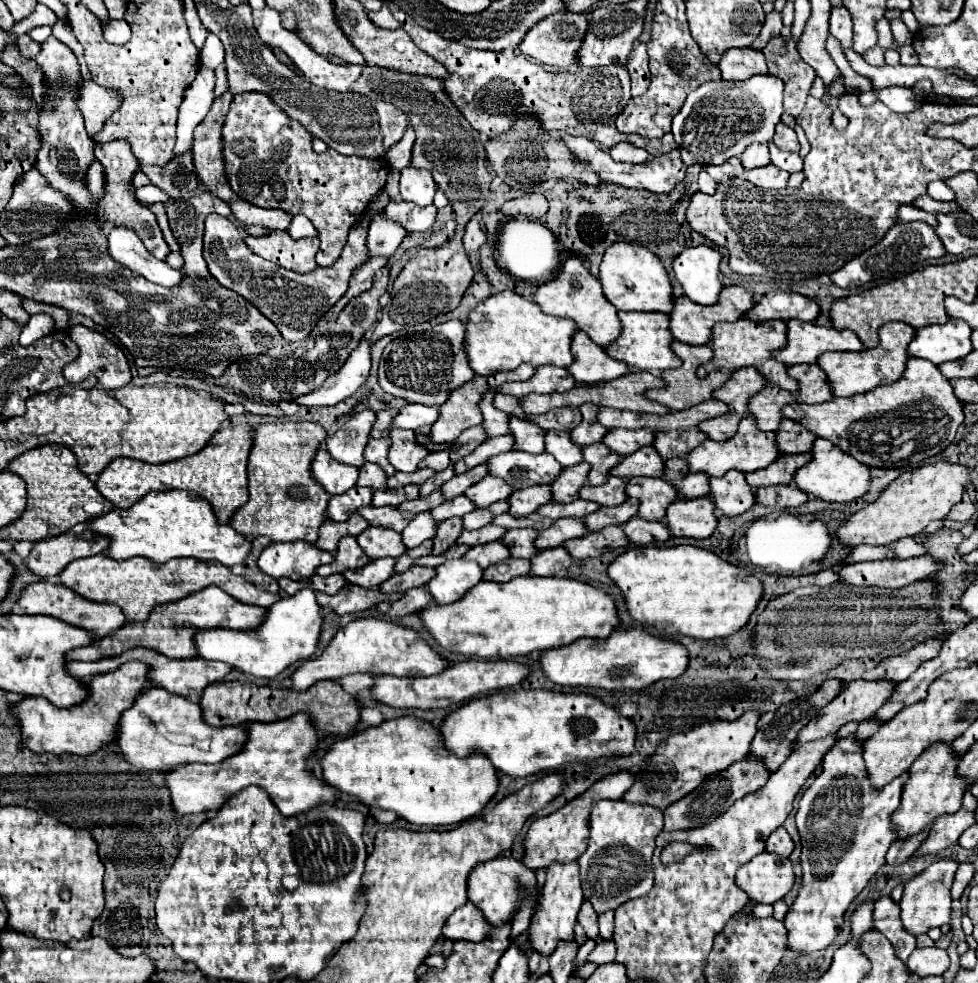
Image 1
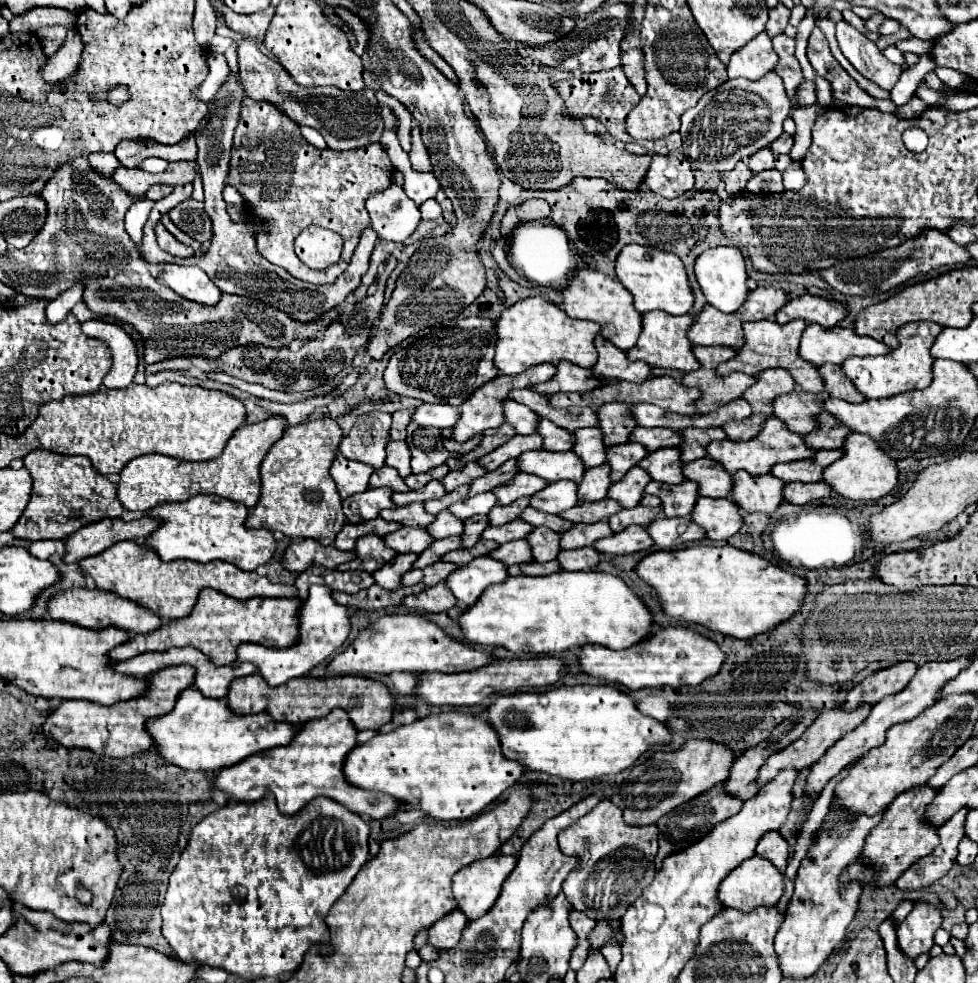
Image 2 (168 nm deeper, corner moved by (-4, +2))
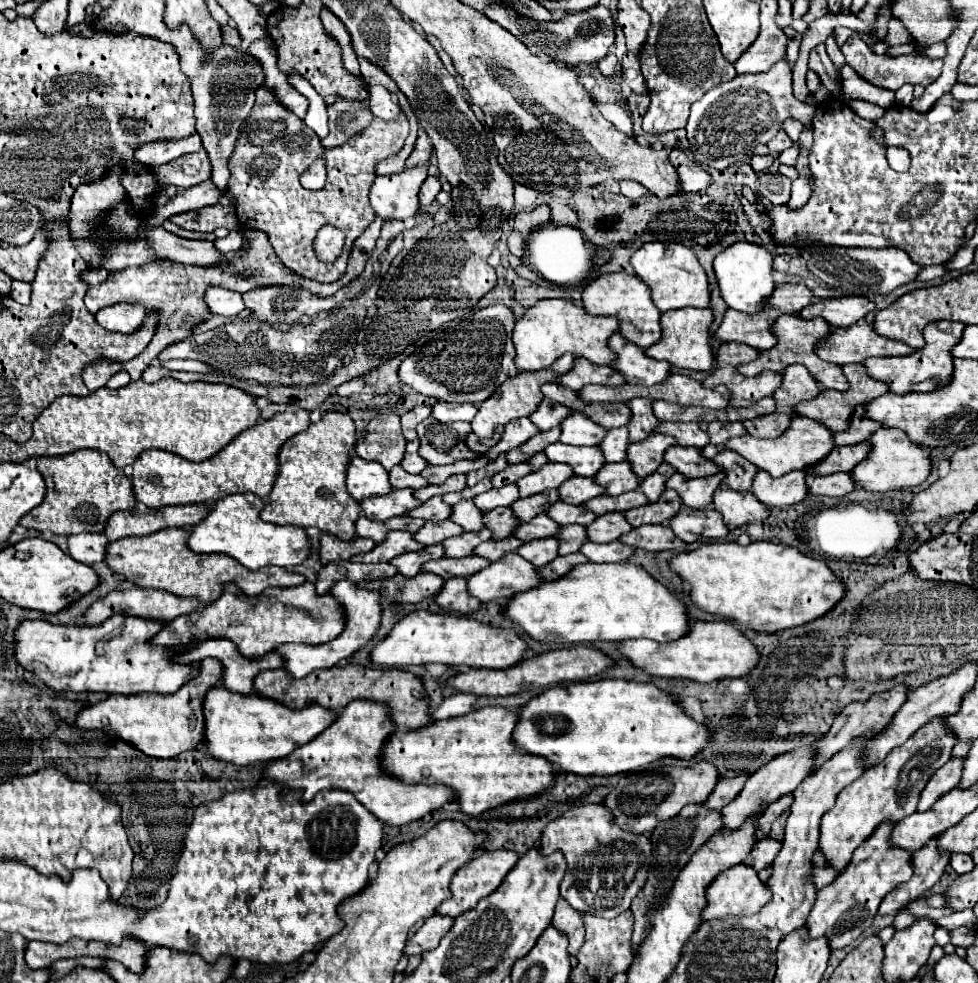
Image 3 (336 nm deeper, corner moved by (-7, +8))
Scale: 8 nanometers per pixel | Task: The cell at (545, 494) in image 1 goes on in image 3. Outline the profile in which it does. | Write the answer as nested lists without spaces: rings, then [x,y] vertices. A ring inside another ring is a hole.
[[[573,477],[559,487],[559,493],[561,501],[571,505],[583,505],[587,499],[605,495],[605,487],[599,487],[599,483],[595,483],[589,477]]]

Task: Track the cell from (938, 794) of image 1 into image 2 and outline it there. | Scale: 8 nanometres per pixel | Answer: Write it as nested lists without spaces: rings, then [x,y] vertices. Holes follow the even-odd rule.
[[[922,785],[920,789],[912,789],[912,793],[900,793],[892,805],[888,805],[888,811],[884,813],[884,819],[876,825],[876,829],[870,831],[864,845],[864,857],[874,863],[876,869],[880,869],[878,883],[890,885],[894,883],[904,869],[908,869],[914,861],[920,857],[932,853],[932,849],[938,845],[938,827],[928,825],[924,821],[926,805],[932,803],[938,789],[930,789],[930,785]]]

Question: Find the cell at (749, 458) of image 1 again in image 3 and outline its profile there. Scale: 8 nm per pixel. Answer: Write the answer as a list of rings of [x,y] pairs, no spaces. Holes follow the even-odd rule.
[[[797,415],[797,417],[793,417],[791,427],[777,439],[755,439],[751,435],[743,435],[743,437],[729,439],[727,447],[731,451],[739,453],[741,457],[745,457],[749,463],[757,465],[759,469],[771,473],[773,477],[779,477],[789,471],[795,471],[795,469],[805,471],[809,467],[815,467],[831,453],[831,449],[835,449],[835,441],[833,441],[833,433],[825,425]]]

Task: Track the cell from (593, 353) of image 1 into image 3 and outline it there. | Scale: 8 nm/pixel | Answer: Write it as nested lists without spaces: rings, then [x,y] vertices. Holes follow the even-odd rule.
[[[615,333],[609,339],[613,351],[617,351],[617,361],[613,367],[625,375],[627,383],[633,385],[657,385],[667,379],[671,373],[671,365],[667,361],[657,361],[645,355],[641,347],[627,341],[621,333]]]

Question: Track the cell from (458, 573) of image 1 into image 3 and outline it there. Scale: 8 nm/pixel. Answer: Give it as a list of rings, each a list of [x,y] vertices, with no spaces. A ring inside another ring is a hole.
[[[507,553],[501,561],[491,563],[483,571],[467,579],[469,593],[481,603],[491,603],[495,599],[511,599],[521,591],[529,591],[543,583],[535,565],[517,553]]]

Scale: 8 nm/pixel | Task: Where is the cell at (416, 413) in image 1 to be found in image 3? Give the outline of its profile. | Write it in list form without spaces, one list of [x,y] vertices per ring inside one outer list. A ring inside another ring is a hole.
[[[439,401],[433,407],[433,417],[439,419],[441,423],[451,423],[451,421],[471,421],[477,415],[479,405],[475,407],[473,403],[445,403]]]

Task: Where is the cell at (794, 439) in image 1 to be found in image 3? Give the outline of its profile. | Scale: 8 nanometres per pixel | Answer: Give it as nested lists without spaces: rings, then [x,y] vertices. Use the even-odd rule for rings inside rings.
[[[859,405],[859,407],[855,409],[855,413],[853,413],[849,425],[851,425],[851,427],[849,427],[847,431],[833,435],[837,445],[847,445],[847,441],[849,441],[849,443],[855,443],[855,441],[863,443],[863,441],[869,439],[869,435],[873,435],[879,427],[883,427],[881,423],[875,423],[875,421],[867,419],[865,405]]]

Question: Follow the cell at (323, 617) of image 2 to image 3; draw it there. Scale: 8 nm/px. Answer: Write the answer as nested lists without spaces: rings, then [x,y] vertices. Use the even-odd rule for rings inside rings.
[[[339,581],[333,585],[333,589],[329,591],[339,603],[341,607],[345,609],[347,613],[347,625],[345,625],[345,631],[329,641],[329,643],[323,643],[319,647],[309,647],[309,645],[295,645],[295,643],[287,643],[287,645],[281,645],[277,647],[277,651],[285,657],[285,671],[289,671],[295,679],[301,679],[301,677],[307,677],[311,671],[315,669],[331,669],[335,667],[339,661],[343,659],[349,659],[355,651],[359,651],[363,645],[367,645],[379,625],[381,625],[381,613],[383,613],[383,607],[381,607],[381,595],[377,591],[369,591],[369,589],[363,589],[359,587],[357,583],[351,583],[351,581]]]

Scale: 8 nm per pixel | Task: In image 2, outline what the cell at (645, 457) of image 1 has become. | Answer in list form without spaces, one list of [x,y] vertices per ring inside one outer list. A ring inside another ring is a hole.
[[[668,447],[668,449],[656,449],[652,453],[648,453],[648,457],[644,457],[644,461],[640,461],[640,467],[654,479],[660,483],[682,483],[684,475],[682,475],[682,463],[680,463],[680,449],[676,447]]]

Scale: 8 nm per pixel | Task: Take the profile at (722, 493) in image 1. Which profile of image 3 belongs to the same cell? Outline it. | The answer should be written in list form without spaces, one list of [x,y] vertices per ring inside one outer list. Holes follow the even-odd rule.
[[[759,471],[753,481],[753,493],[767,507],[787,507],[797,505],[807,495],[803,471],[791,471],[781,477],[771,477],[767,471]]]

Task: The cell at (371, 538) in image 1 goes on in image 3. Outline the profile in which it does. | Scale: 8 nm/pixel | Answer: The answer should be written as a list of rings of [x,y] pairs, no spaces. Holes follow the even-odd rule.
[[[447,519],[447,521],[427,521],[413,537],[419,539],[419,543],[423,543],[423,545],[437,545],[437,543],[443,543],[445,539],[461,535],[461,533],[463,533],[463,527],[459,527],[457,523]]]

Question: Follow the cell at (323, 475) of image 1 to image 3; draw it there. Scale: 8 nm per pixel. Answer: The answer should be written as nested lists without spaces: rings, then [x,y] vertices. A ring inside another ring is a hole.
[[[353,457],[347,469],[347,489],[355,501],[363,501],[367,497],[391,493],[391,483],[387,471],[379,463]]]

